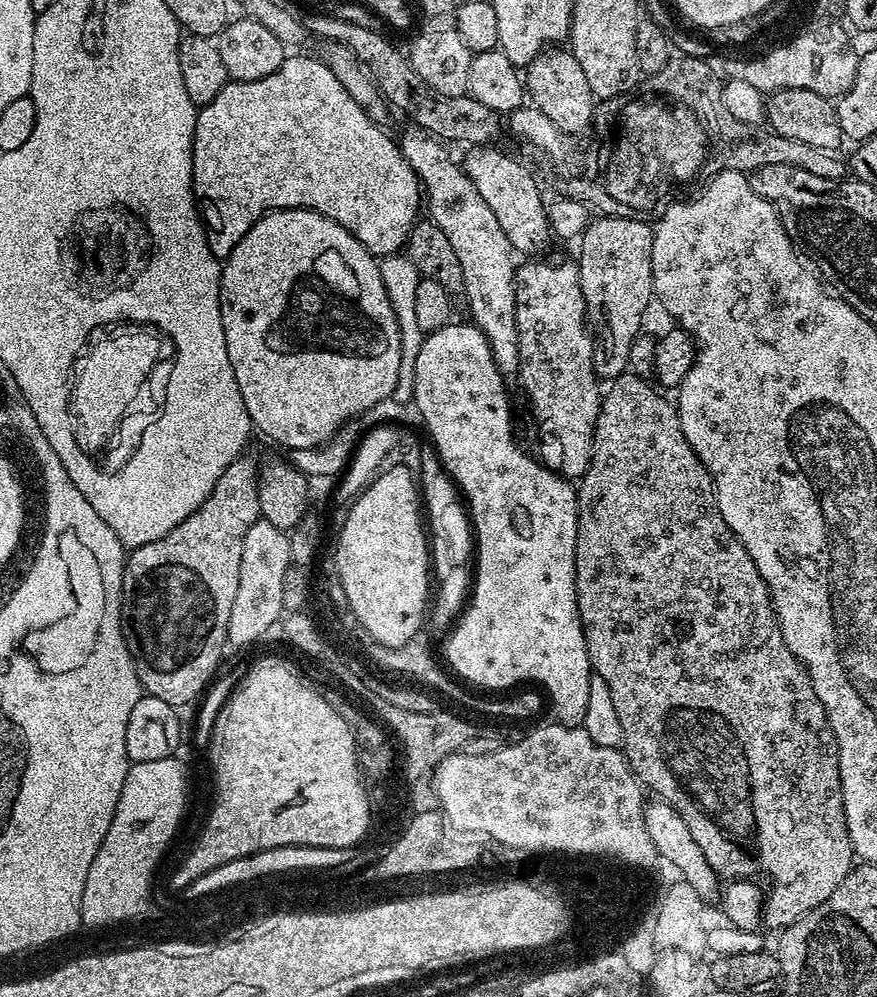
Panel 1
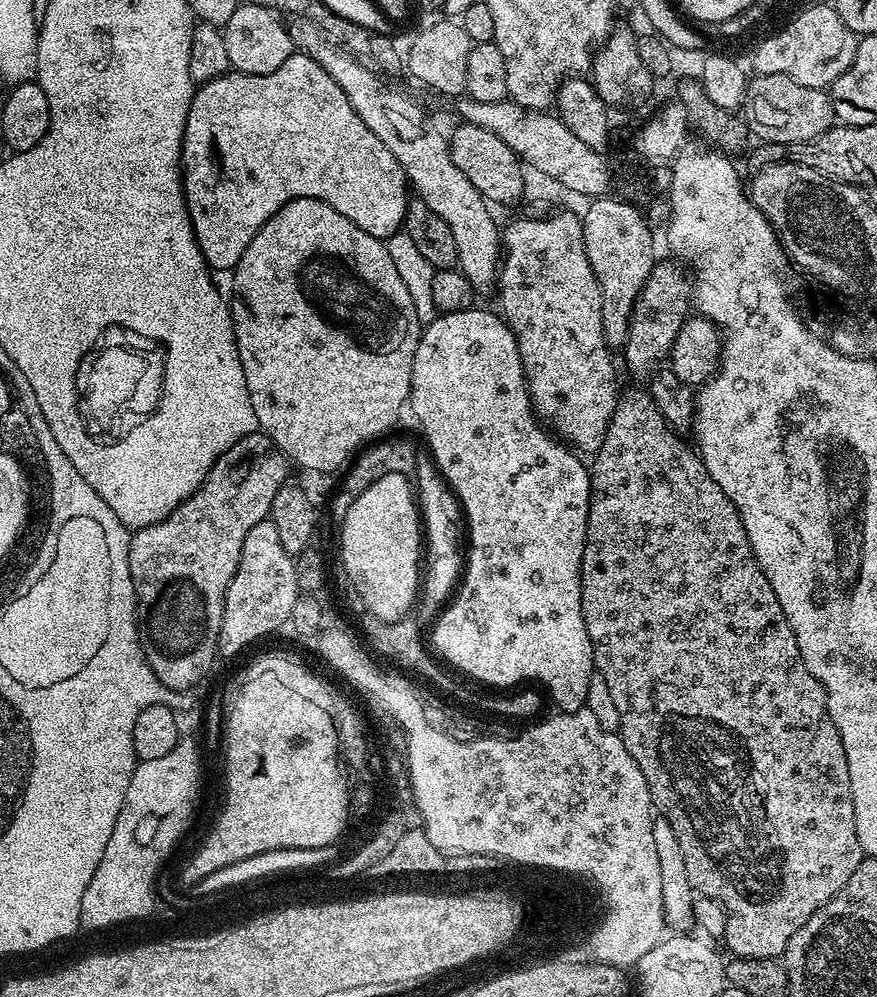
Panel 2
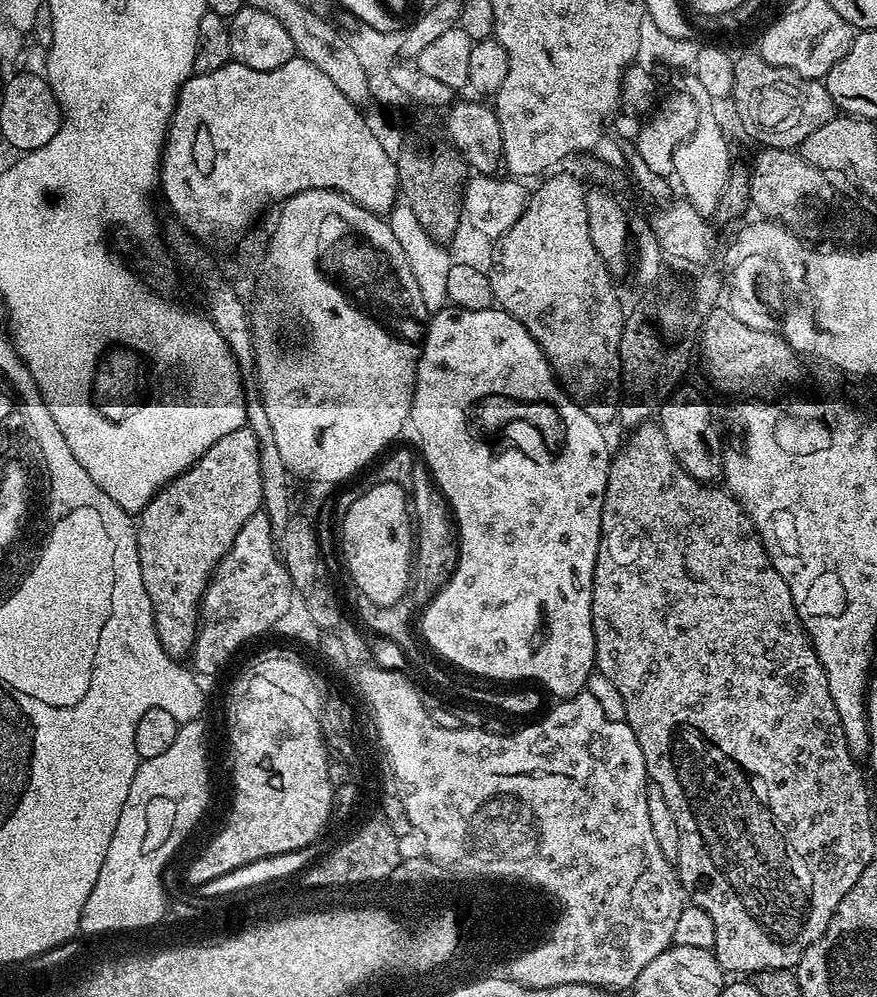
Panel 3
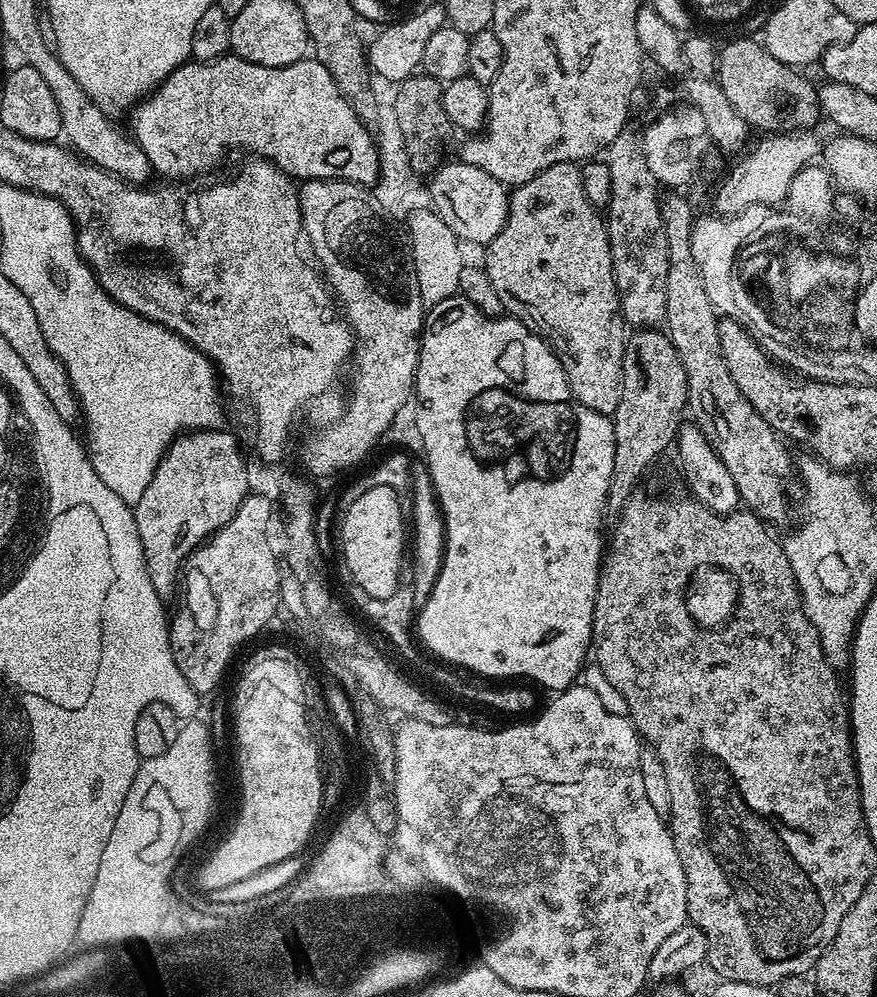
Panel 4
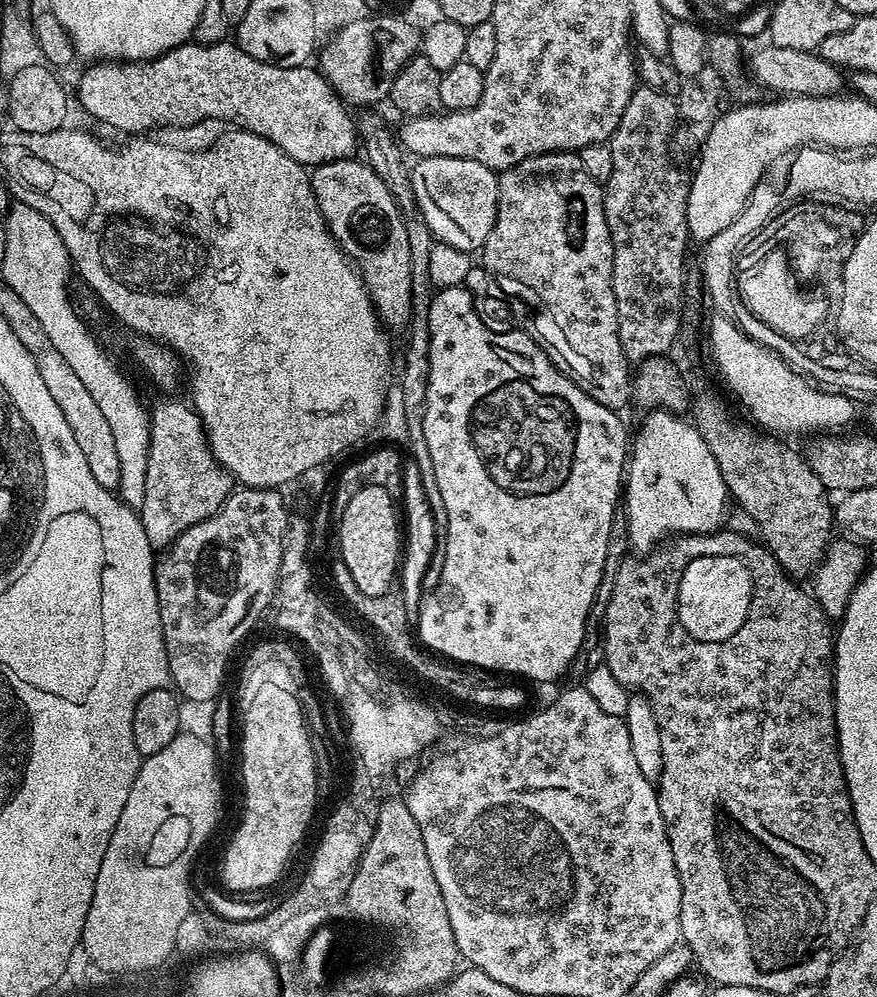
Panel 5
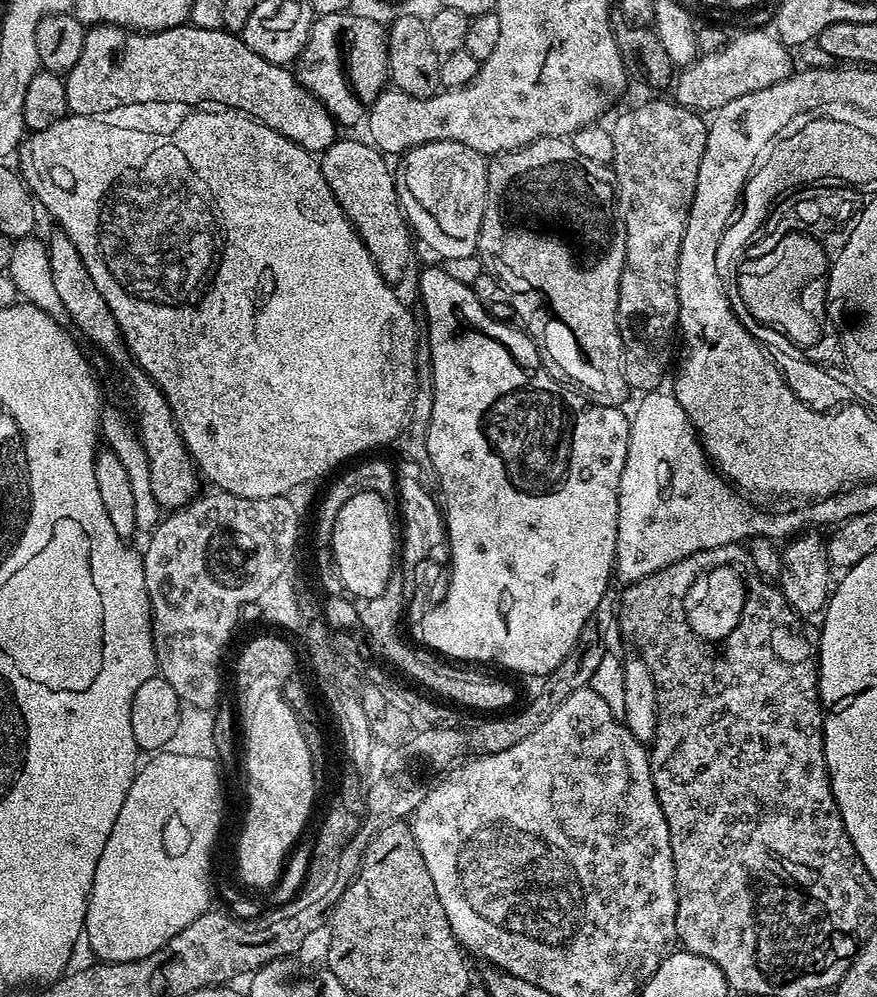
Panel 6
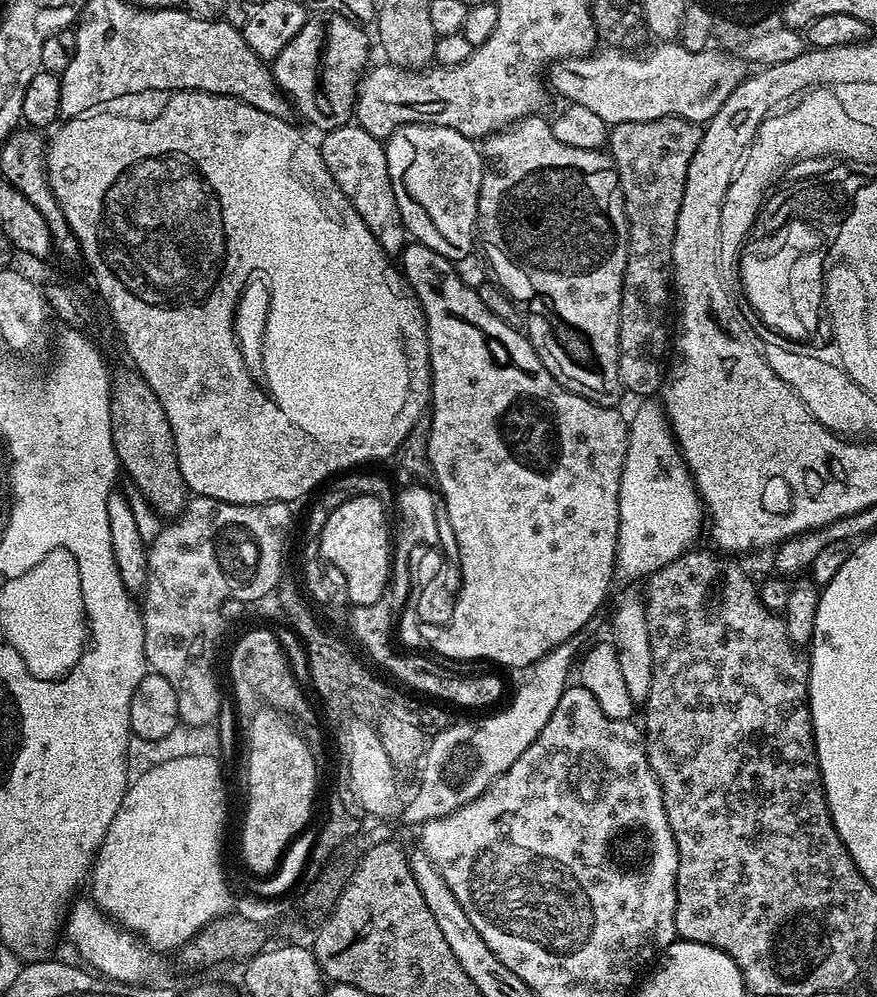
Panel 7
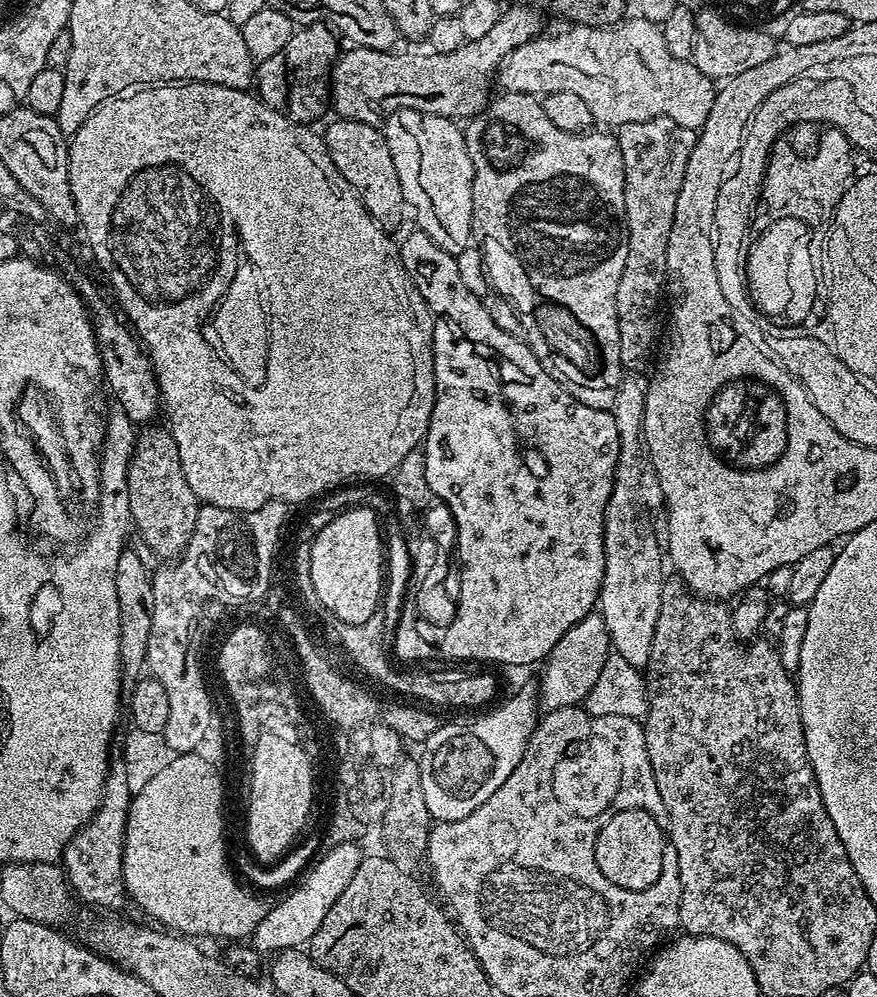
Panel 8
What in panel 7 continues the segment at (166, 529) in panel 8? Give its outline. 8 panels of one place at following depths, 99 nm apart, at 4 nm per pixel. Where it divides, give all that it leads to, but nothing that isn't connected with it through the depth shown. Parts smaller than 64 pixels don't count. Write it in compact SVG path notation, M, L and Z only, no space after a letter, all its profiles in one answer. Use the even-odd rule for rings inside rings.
M125 366L113 375L111 394L111 437L114 438L116 458L124 474L134 482L133 487L147 498L156 513L174 518L184 511L188 491L178 469L176 443L166 421L160 399L136 369Z

